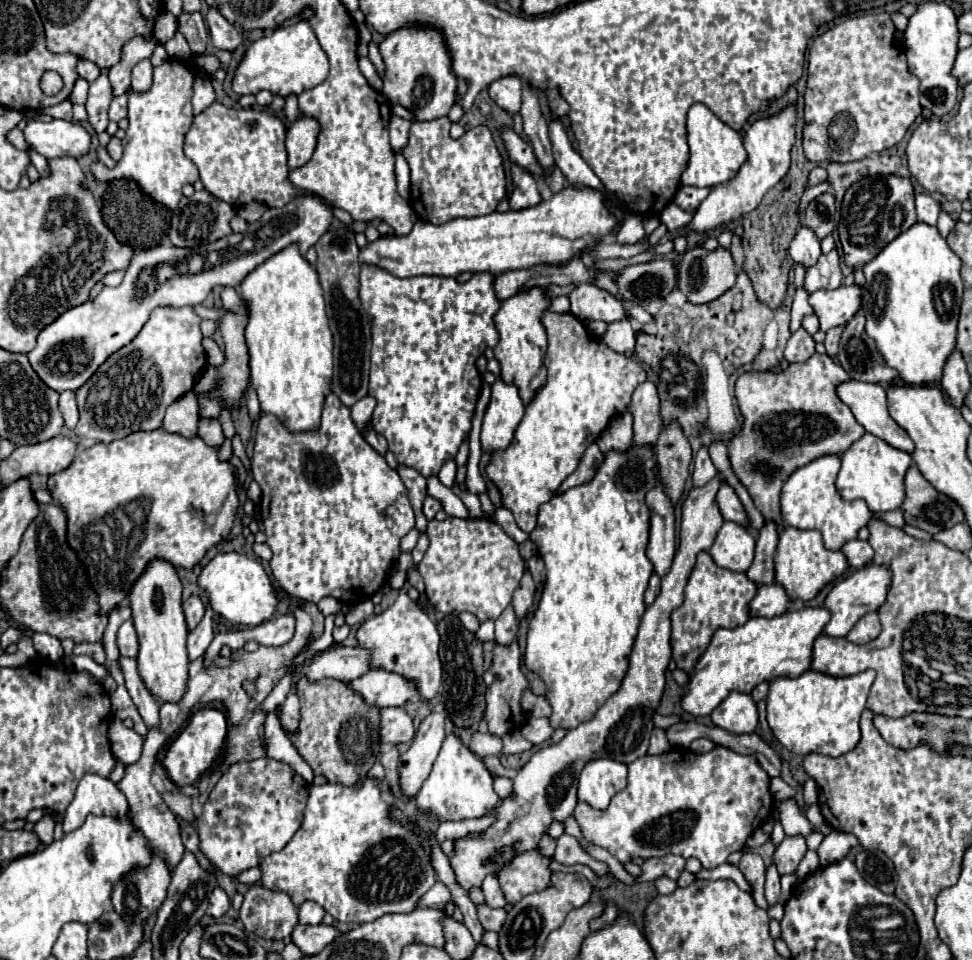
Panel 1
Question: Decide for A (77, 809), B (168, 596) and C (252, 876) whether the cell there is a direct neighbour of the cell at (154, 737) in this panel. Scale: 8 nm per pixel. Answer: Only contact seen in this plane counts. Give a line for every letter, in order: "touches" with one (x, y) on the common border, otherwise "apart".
A: touches (124, 797)
B: touches (170, 702)
C: apart

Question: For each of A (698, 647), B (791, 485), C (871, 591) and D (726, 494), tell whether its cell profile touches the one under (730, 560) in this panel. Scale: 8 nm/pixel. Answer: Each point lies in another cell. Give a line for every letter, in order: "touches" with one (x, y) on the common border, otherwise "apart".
A: touches (722, 566)
B: apart
C: apart
D: touches (735, 522)

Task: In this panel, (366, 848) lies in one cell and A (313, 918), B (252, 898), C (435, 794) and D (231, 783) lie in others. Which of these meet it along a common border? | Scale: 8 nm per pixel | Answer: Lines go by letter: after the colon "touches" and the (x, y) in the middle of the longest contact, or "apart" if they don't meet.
A: touches (315, 902)
B: touches (279, 892)
C: apart
D: touches (295, 831)

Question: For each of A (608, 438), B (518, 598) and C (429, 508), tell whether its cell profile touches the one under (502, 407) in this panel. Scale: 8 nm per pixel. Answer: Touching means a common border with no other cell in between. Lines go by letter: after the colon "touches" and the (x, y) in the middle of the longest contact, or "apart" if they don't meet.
A: apart
B: apart
C: apart

